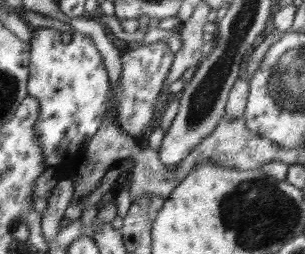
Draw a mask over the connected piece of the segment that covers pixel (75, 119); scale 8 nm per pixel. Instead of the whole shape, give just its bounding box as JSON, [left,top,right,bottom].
[28,28,109,182]

